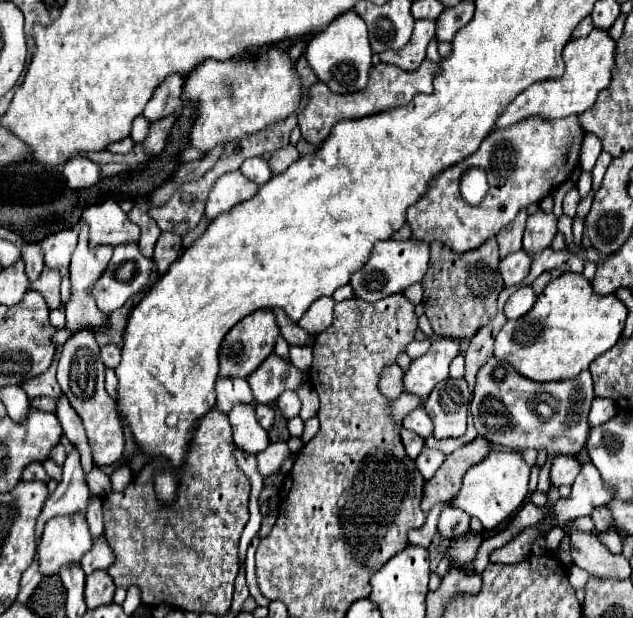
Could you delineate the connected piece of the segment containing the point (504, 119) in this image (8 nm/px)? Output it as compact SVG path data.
M594 28L592 34L588 34L586 38L572 38L566 44L564 64L566 64L566 70L560 78L536 82L526 92L516 96L516 100L498 118L496 128L510 126L518 120L524 120L536 114L552 120L552 118L566 118L566 116L582 114L584 110L590 110L596 100L596 94L608 88L612 82L612 70L616 68L616 42L610 38L608 30Z

